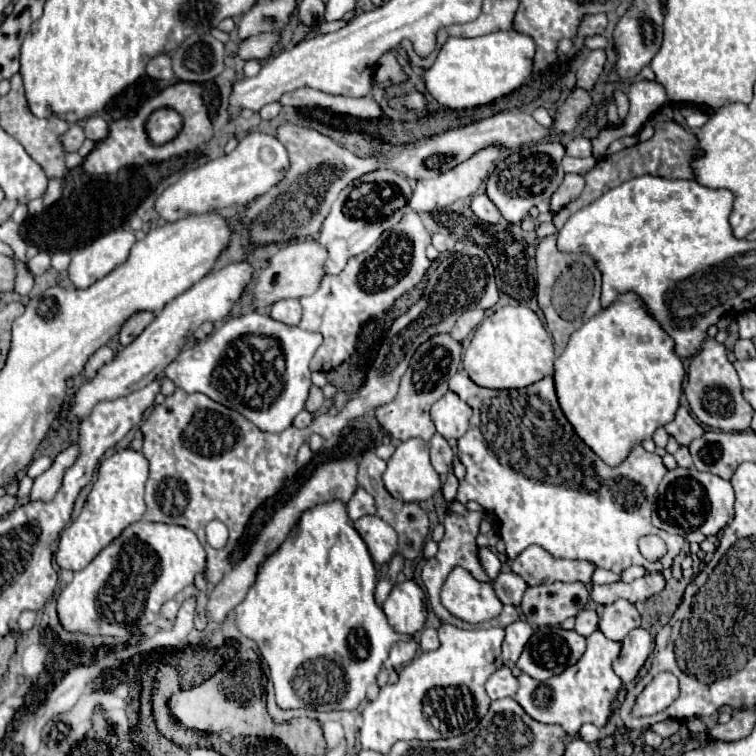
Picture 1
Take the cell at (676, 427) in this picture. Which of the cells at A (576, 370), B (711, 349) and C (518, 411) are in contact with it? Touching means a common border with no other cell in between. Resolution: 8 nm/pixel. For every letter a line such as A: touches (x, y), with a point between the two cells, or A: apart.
A: touches (673, 417)
B: touches (695, 417)
C: apart

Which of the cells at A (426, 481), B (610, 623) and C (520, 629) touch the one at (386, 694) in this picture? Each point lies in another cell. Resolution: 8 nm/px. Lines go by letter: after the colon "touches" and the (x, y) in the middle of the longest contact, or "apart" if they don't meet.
A: apart
B: apart
C: touches (501, 647)

